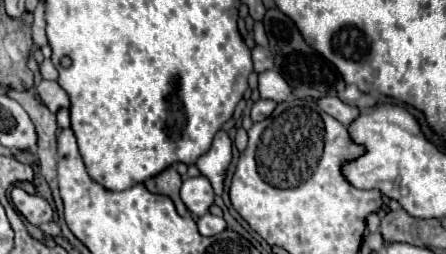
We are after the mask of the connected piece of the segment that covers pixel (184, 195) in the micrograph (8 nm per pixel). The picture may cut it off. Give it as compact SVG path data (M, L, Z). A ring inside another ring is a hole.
M205 176L187 178L181 186L181 200L195 216L203 216L215 200L211 182Z

